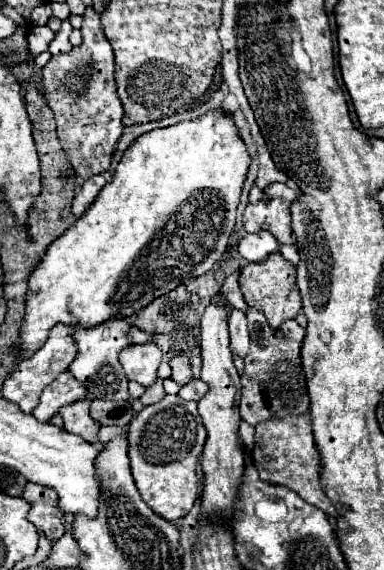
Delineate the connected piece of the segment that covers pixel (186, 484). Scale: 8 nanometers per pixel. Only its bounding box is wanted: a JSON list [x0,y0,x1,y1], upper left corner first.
[128,395,206,521]

